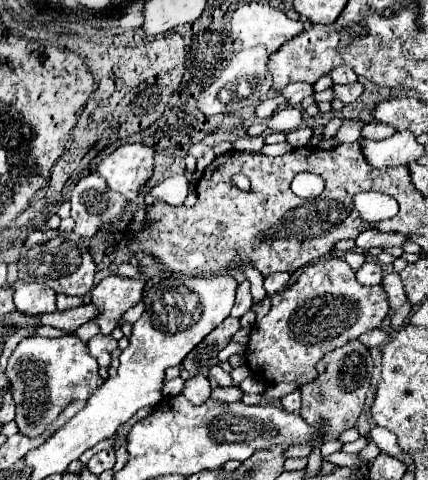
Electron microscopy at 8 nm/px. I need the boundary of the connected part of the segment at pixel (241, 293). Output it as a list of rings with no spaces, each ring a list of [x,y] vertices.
[[[244,280],[240,286],[238,286],[238,294],[236,294],[236,304],[232,308],[232,316],[240,318],[246,310],[248,310],[248,300],[250,300],[250,282]]]

